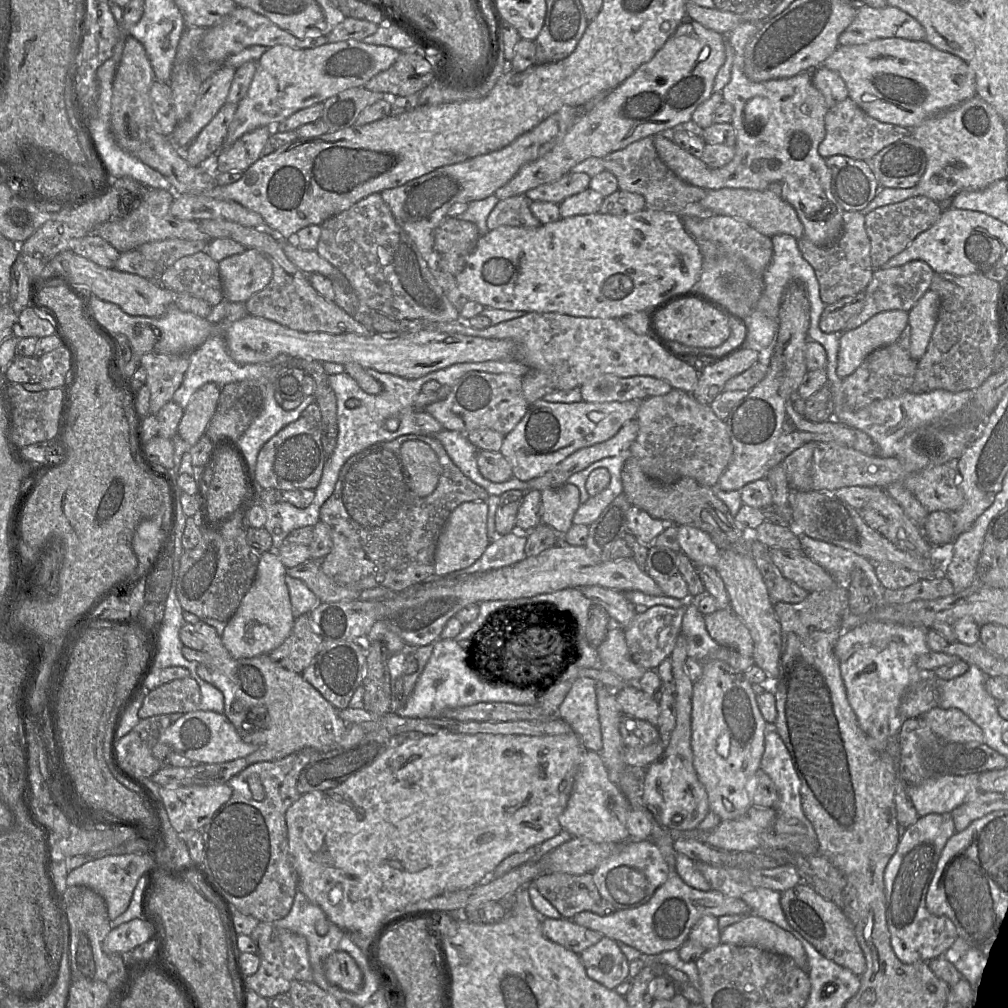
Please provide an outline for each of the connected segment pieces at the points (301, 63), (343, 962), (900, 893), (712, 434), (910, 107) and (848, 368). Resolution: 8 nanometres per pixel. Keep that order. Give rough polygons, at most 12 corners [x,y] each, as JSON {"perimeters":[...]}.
{"perimeters":[[[347,40],[262,54],[222,148],[387,70]],[[345,951],[324,961],[330,983],[356,992],[363,973]],[[950,813],[901,836],[884,871],[886,919],[905,964],[944,956],[953,922],[926,907]],[[673,388],[643,399],[630,450],[662,484],[717,486],[725,421]],[[926,40],[839,45],[823,62],[880,122],[914,128],[976,96]],[[889,310],[840,334],[837,375],[895,342],[909,312]]]}

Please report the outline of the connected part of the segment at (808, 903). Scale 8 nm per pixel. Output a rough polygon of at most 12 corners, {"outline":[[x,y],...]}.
{"outline":[[804,882],[782,892],[789,925],[861,977],[865,956],[840,907]]}

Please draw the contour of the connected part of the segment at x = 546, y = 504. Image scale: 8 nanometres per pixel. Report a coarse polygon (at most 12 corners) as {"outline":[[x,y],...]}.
{"outline":[[571,483],[541,491],[541,521],[563,536],[580,490]]}

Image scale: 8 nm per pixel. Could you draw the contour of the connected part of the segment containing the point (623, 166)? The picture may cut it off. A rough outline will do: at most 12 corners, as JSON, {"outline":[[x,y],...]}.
{"outline":[[653,136],[605,156],[619,189],[679,213],[708,192],[666,166]]}

